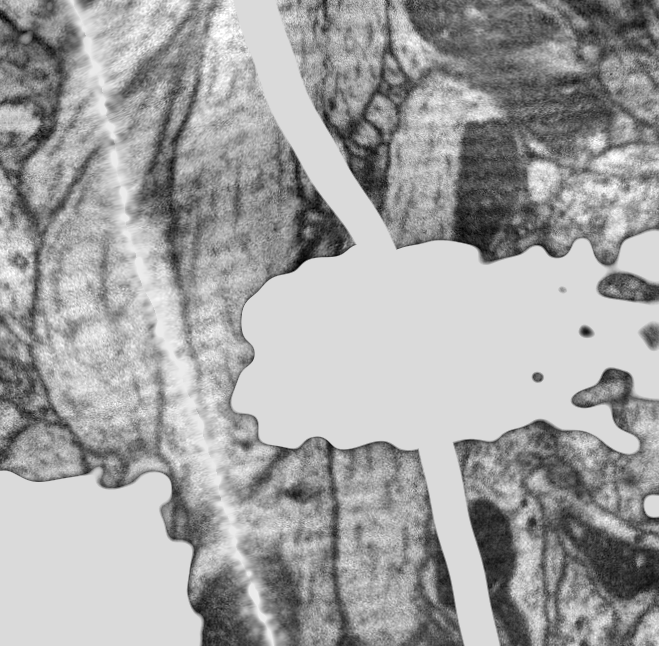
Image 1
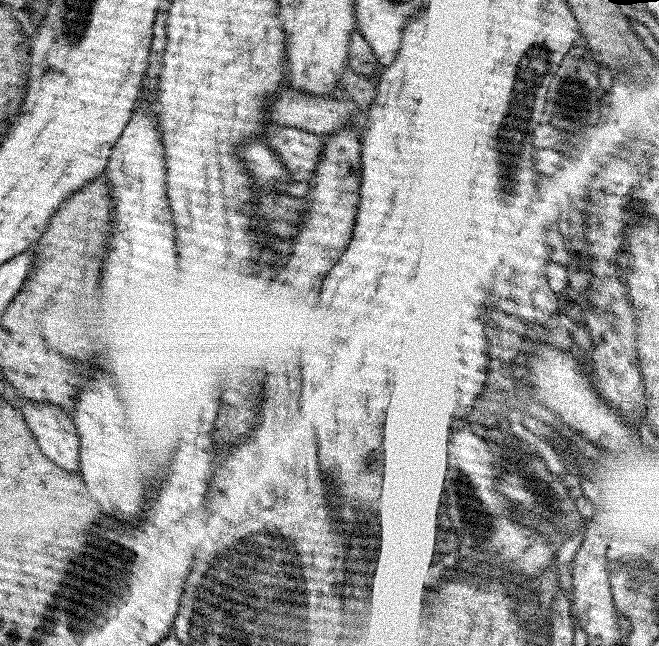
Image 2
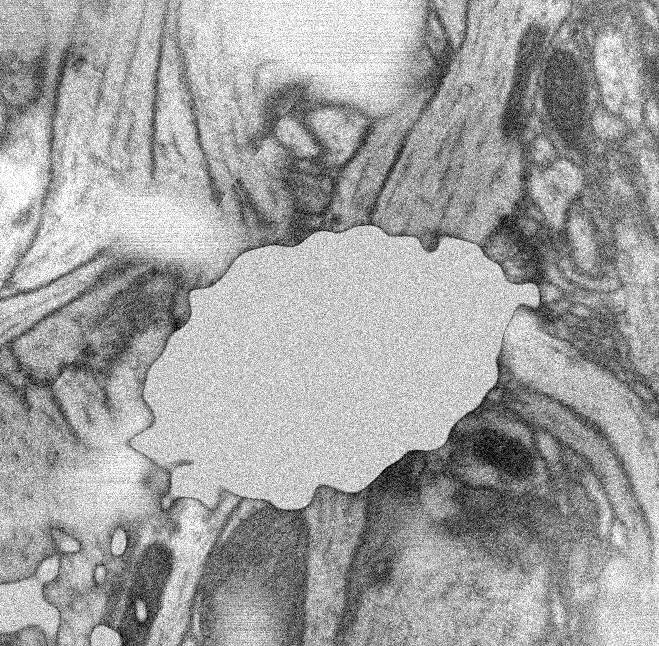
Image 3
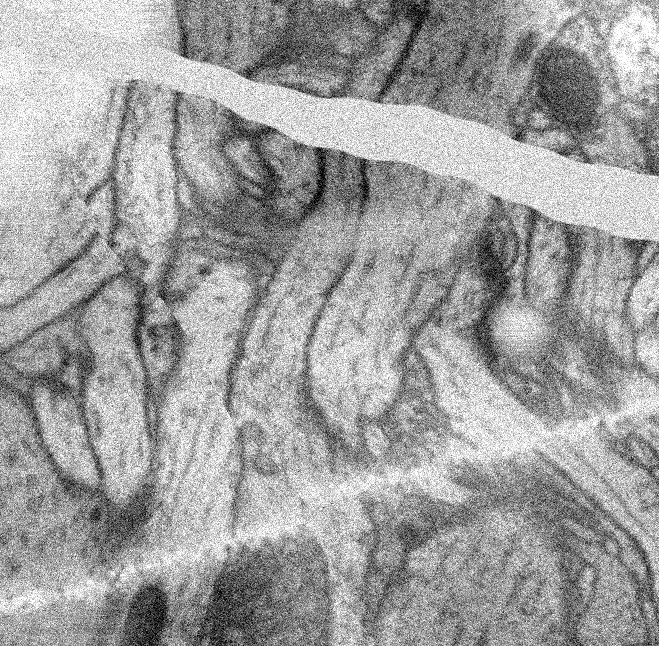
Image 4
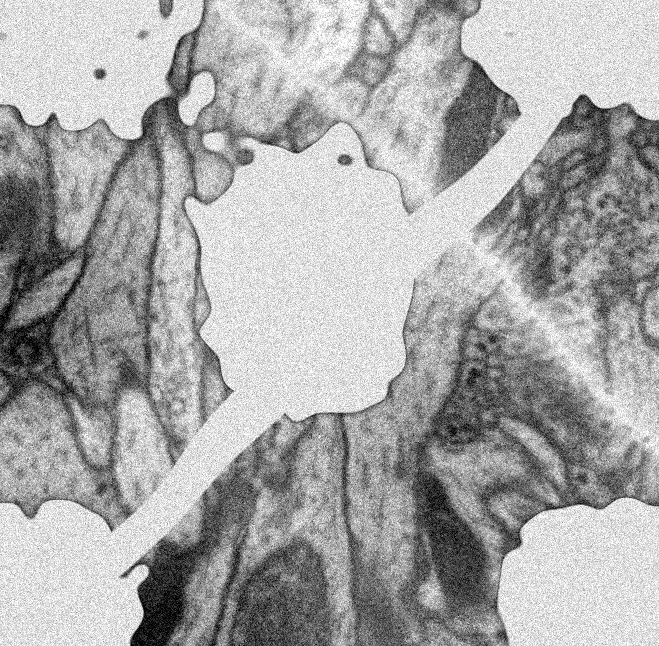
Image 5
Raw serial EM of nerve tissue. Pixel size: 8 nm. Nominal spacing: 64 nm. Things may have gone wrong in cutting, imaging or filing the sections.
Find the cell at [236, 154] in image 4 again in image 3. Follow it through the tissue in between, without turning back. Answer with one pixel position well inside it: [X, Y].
[290, 132]

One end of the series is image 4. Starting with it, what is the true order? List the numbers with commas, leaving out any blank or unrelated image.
4, 3, 2, 5, 1

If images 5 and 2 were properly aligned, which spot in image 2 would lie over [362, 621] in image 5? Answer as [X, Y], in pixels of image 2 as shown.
[342, 612]

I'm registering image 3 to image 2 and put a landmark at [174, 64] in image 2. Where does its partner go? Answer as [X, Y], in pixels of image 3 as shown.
[188, 60]

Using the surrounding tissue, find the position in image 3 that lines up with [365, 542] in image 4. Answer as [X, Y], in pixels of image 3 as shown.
[360, 529]

